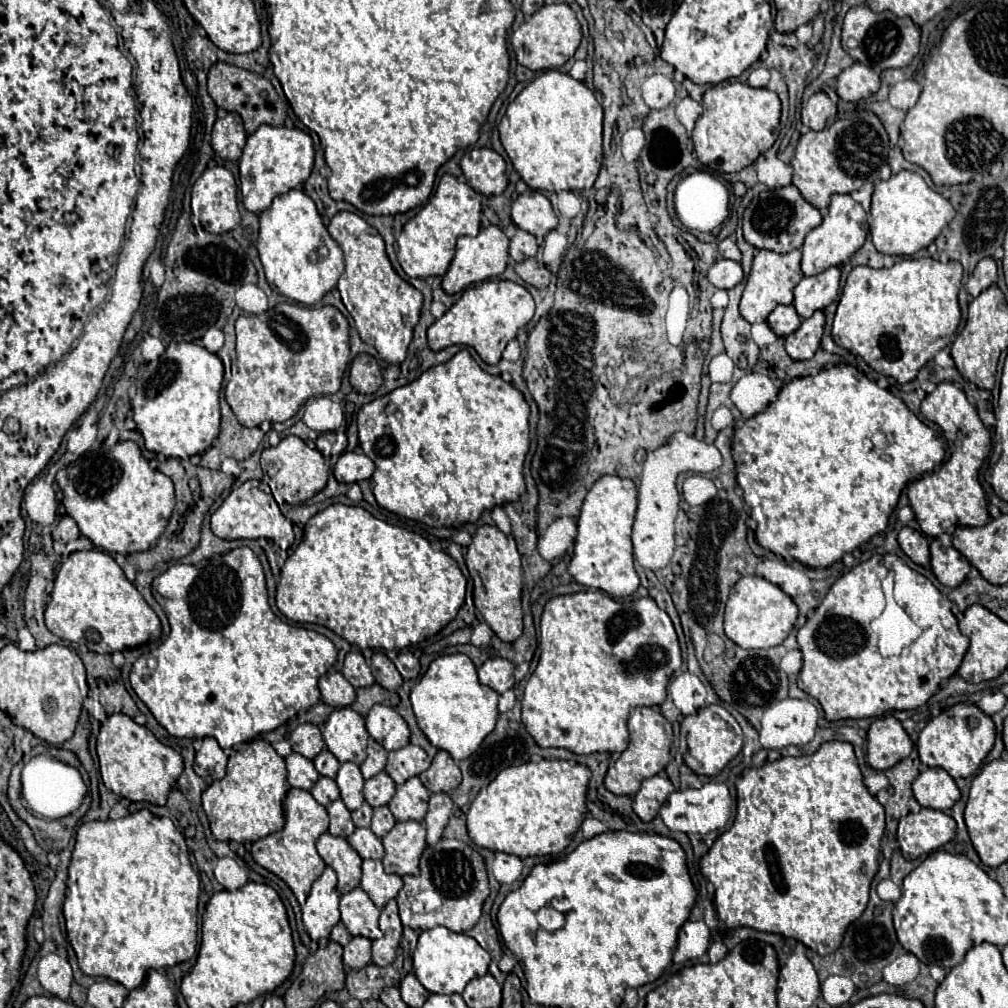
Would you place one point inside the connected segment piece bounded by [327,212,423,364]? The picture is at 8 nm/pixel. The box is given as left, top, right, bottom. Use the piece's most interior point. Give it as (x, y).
(385, 308)

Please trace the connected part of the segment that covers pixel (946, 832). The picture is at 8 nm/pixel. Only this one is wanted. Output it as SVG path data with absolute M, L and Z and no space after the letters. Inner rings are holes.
M921 808L917 814L909 812L899 820L897 842L905 860L925 856L955 838L955 820L939 810Z

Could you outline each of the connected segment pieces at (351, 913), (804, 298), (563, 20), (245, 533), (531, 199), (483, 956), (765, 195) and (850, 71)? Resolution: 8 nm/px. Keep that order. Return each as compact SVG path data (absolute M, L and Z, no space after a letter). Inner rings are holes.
M355 888L340 897L340 919L351 936L365 936L369 940L381 938L379 930L379 908L371 902L371 898L363 892L363 888Z
M835 266L827 268L817 276L803 278L793 290L795 294L793 306L797 314L801 318L809 318L813 316L815 310L823 310L825 306L829 306L839 294L839 278L841 278L841 272Z
M551 4L543 6L539 12L529 16L513 34L511 34L511 46L517 56L517 62L527 66L533 72L541 70L553 70L563 66L569 58L573 58L575 50L581 42L581 26L575 16L575 12L567 4Z
M249 480L243 486L235 488L225 500L223 504L213 512L211 516L211 530L215 536L223 538L223 540L237 540L237 538L267 538L271 542L275 542L279 548L287 550L295 536L293 536L293 526L291 522L281 514L271 490L267 484L261 484L259 480ZM255 490L261 490L265 494L263 502L259 502L255 498Z
M527 190L515 198L511 204L511 218L515 226L537 238L543 238L547 232L557 228L557 216L551 202L535 190Z
M445 926L423 930L413 952L413 972L431 994L461 994L469 980L487 974L489 962L489 952L485 952L473 938L469 938L467 934L451 932Z
M785 186L777 190L765 190L751 200L743 214L743 236L745 240L763 250L773 250L779 254L801 248L807 232L821 224L821 212L813 208L795 186Z
M855 62L837 76L837 94L845 102L857 102L879 90L879 74L873 68Z

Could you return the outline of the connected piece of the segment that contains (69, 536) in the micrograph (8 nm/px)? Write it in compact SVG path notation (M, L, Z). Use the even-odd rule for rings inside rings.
M63 516L53 532L57 532L63 542L71 542L71 540L77 540L77 538L79 538L79 526L77 526L77 522L75 522L73 518L69 518L69 516Z

